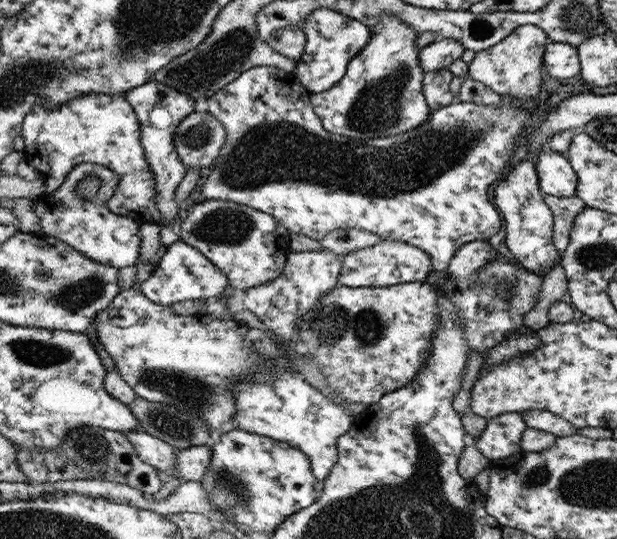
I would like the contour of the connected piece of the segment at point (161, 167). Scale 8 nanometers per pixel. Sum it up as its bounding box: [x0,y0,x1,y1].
[125,79,196,225]

